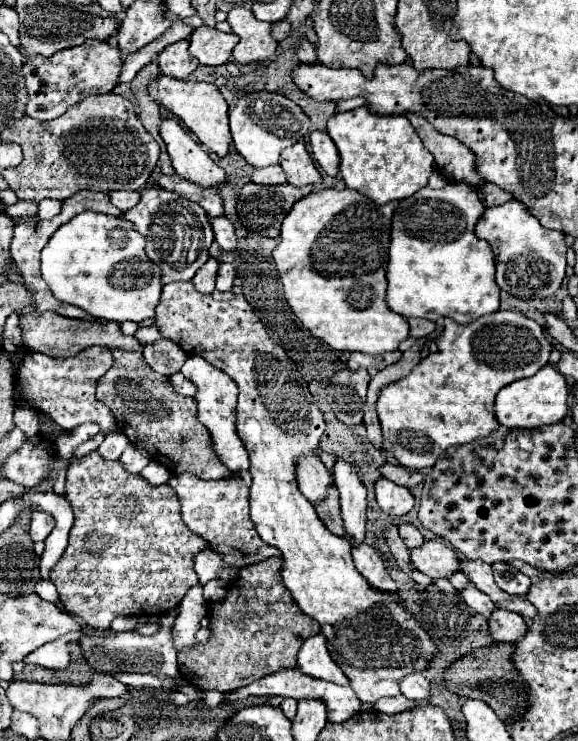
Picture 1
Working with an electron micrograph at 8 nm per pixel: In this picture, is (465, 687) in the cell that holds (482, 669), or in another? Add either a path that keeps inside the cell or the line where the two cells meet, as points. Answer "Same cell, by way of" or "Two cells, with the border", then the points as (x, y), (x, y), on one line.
Same cell, by way of (473, 677)

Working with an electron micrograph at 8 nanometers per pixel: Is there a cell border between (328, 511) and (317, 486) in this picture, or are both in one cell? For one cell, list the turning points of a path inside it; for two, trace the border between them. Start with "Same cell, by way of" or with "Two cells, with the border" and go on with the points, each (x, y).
Two cells, with the border (314, 504), (318, 504), (319, 501), (322, 501), (327, 496), (328, 488), (330, 488), (331, 485), (334, 485)

